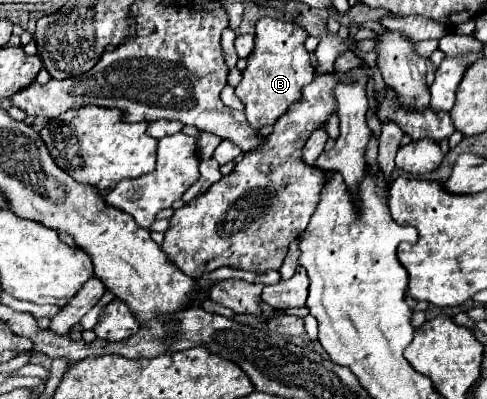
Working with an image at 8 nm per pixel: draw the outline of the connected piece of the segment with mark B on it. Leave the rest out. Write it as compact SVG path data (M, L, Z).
M262 17L256 23L256 47L254 53L246 59L248 65L242 73L240 85L236 87L236 95L244 103L244 113L250 127L260 129L274 125L292 103L302 99L302 89L316 77L308 51L304 49L306 37L308 33L294 23L276 21L270 17Z

